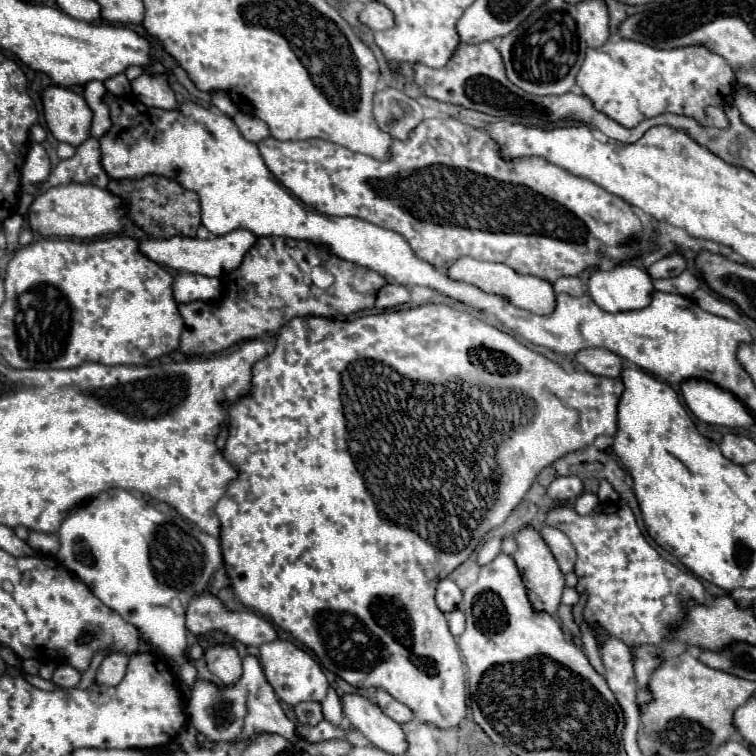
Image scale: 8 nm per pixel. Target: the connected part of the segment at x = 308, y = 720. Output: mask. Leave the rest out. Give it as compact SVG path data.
M298 703L294 707L294 713L296 713L296 719L300 725L312 725L314 727L316 723L320 723L320 719L324 719L320 703Z

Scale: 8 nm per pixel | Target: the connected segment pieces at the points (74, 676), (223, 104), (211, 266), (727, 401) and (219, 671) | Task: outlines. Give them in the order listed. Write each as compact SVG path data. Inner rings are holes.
M68 663L58 665L56 671L54 671L54 683L56 683L58 687L64 687L64 689L68 689L68 687L78 687L80 677L82 677L82 675L80 675L74 667L70 667Z
M214 91L212 93L212 105L218 109L218 111L222 111L224 115L228 115L228 117L234 117L236 115L236 105L230 101L230 97L226 95L226 93L222 93L222 91Z
M234 229L220 237L198 239L198 237L170 237L170 239L142 239L140 251L152 261L188 273L200 273L206 277L220 277L224 271L234 271L240 267L248 249L256 243L256 235L248 229Z
M688 379L688 381L682 381L680 391L688 409L698 419L710 425L748 427L754 423L754 417L746 409L746 405L740 399L736 399L736 395L720 389L714 383Z
M220 643L220 645L214 645L214 647L208 647L206 653L204 653L204 659L206 659L206 665L208 669L220 677L220 681L224 685L228 683L234 683L240 679L240 655L236 651L234 645L230 643Z

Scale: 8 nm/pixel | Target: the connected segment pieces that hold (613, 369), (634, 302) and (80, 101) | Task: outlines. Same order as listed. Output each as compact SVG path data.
M582 349L576 361L590 373L602 377L620 377L624 369L624 359L608 349Z
M622 263L610 271L596 269L588 279L592 301L610 313L644 309L652 299L652 279L636 265Z
M50 85L42 91L42 105L48 129L58 141L78 147L88 139L92 111L80 93Z

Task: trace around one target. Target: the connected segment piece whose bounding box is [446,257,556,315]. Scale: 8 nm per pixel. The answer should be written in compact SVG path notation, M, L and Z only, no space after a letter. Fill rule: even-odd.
M460 257L446 269L446 275L450 279L480 287L482 291L488 291L492 295L504 295L514 307L532 311L536 315L548 315L548 311L556 307L556 291L548 279L540 279L534 275L520 275L504 263L486 263L486 261L476 261L472 257Z

